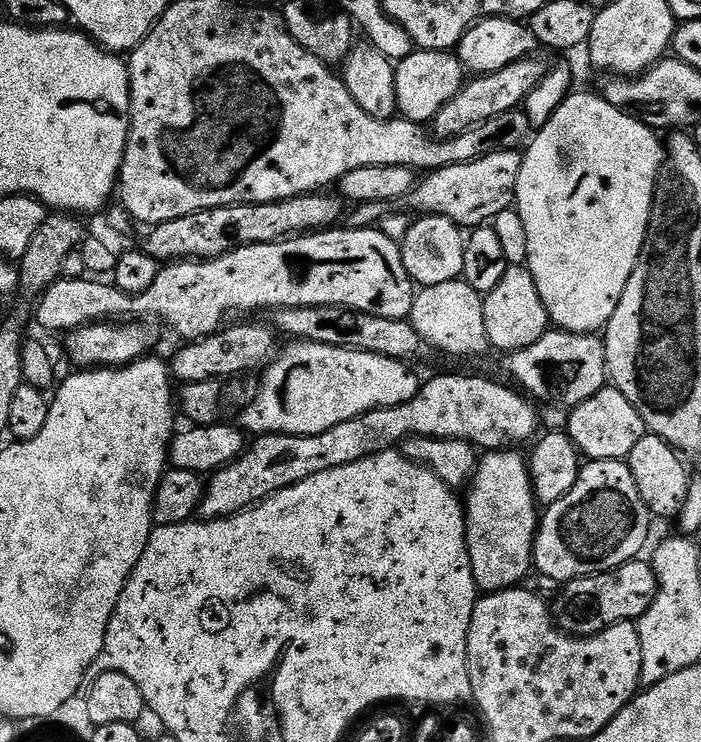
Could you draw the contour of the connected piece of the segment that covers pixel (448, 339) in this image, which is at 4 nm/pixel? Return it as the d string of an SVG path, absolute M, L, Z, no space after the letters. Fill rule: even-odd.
M463 280L419 289L412 301L409 323L424 341L454 356L478 356L489 351L483 295Z

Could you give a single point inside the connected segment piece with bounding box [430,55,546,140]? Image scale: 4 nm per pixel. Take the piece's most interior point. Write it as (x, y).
(486, 96)

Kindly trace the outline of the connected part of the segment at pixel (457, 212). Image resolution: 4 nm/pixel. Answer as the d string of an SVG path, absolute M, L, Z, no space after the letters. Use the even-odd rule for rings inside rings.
M516 150L495 152L465 164L428 172L425 180L423 177L408 193L407 207L416 214L450 218L464 230L487 225L495 220L498 214L502 214L502 210L513 207L521 159L521 153Z

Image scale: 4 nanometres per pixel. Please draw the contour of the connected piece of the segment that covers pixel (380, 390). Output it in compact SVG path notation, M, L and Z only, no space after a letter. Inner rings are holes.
M309 340L288 342L285 348L283 345L277 351L272 363L259 373L260 385L256 388L256 397L241 410L239 427L253 437L322 434L330 430L330 426L338 426L338 422L350 422L350 418L358 418L375 408L389 408L413 400L418 394L422 380L408 367L405 361L382 354L346 350Z

